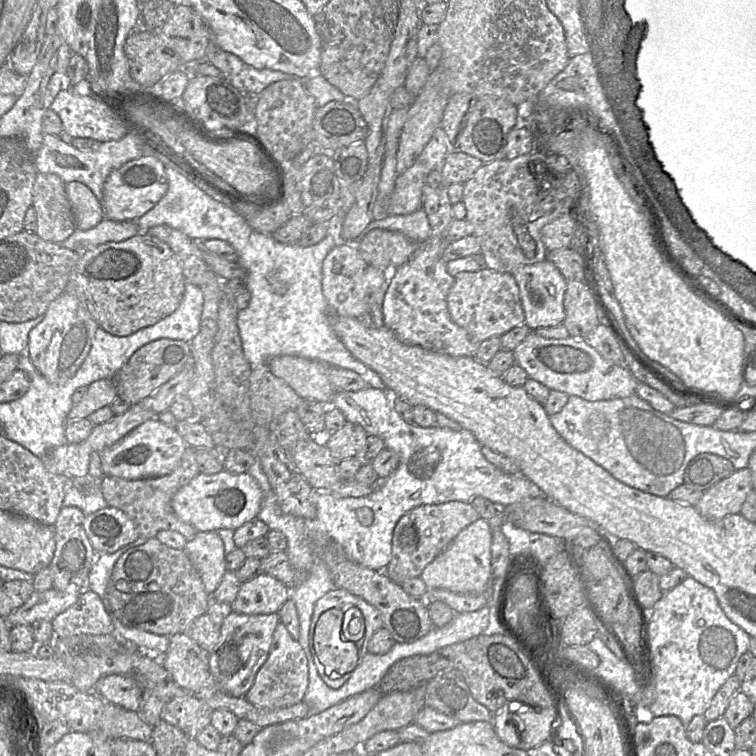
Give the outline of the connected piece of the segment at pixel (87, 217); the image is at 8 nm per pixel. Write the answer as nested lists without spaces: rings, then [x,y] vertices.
[[[76,181],[66,183],[65,191],[78,230],[89,230],[105,218],[101,202],[85,184]]]

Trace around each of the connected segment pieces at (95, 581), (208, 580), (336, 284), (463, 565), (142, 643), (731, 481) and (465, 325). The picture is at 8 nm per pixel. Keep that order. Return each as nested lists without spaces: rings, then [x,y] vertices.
[[[140,536],[135,541],[127,544],[114,553],[97,554],[89,573],[87,588],[95,592],[102,599],[109,614],[112,614],[112,609],[107,599],[106,588],[115,563],[128,549],[142,545],[147,540],[149,539],[144,536]]]
[[[197,531],[195,537],[187,541],[184,550],[211,596],[227,571],[221,537],[216,531]]]
[[[358,240],[346,241],[333,248],[322,266],[322,292],[332,312],[340,316],[360,318],[372,305],[382,305],[395,270],[379,270],[362,258]]]
[[[479,518],[464,528],[421,574],[428,589],[446,589],[463,594],[481,594],[489,587],[493,531],[487,520]]]
[[[112,617],[114,634],[123,642],[131,642],[137,649],[161,659],[168,650],[170,637],[157,635],[122,625],[116,617]]]
[[[749,467],[735,470],[708,490],[695,508],[706,519],[720,520],[728,515],[739,514],[748,493],[753,489]]]
[[[487,267],[477,272],[460,272],[447,296],[451,319],[469,334],[475,343],[502,336],[514,327],[525,323],[519,287],[510,273],[496,272]]]

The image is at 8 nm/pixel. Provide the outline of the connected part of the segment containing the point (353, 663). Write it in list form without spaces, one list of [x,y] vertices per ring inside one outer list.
[[[340,608],[328,609],[320,615],[314,630],[315,652],[332,678],[352,673],[358,666],[356,644],[342,638],[343,616]]]

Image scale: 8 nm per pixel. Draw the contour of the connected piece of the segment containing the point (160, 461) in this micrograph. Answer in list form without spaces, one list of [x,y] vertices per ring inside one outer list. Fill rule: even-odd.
[[[155,417],[142,423],[102,452],[103,472],[105,476],[129,480],[164,476],[173,472],[177,467],[187,447],[187,443],[175,428],[165,425]]]

